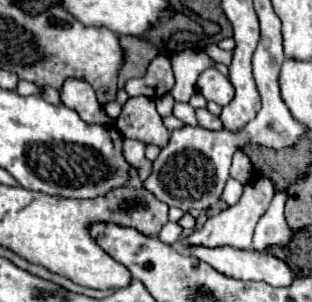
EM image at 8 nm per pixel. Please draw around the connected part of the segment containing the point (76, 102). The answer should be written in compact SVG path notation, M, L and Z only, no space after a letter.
M69 79L69 83L65 83L65 87L61 89L61 101L65 103L65 107L77 111L85 123L95 123L95 125L105 125L105 123L113 125L115 123L103 111L103 107L97 101L95 91L85 81Z

